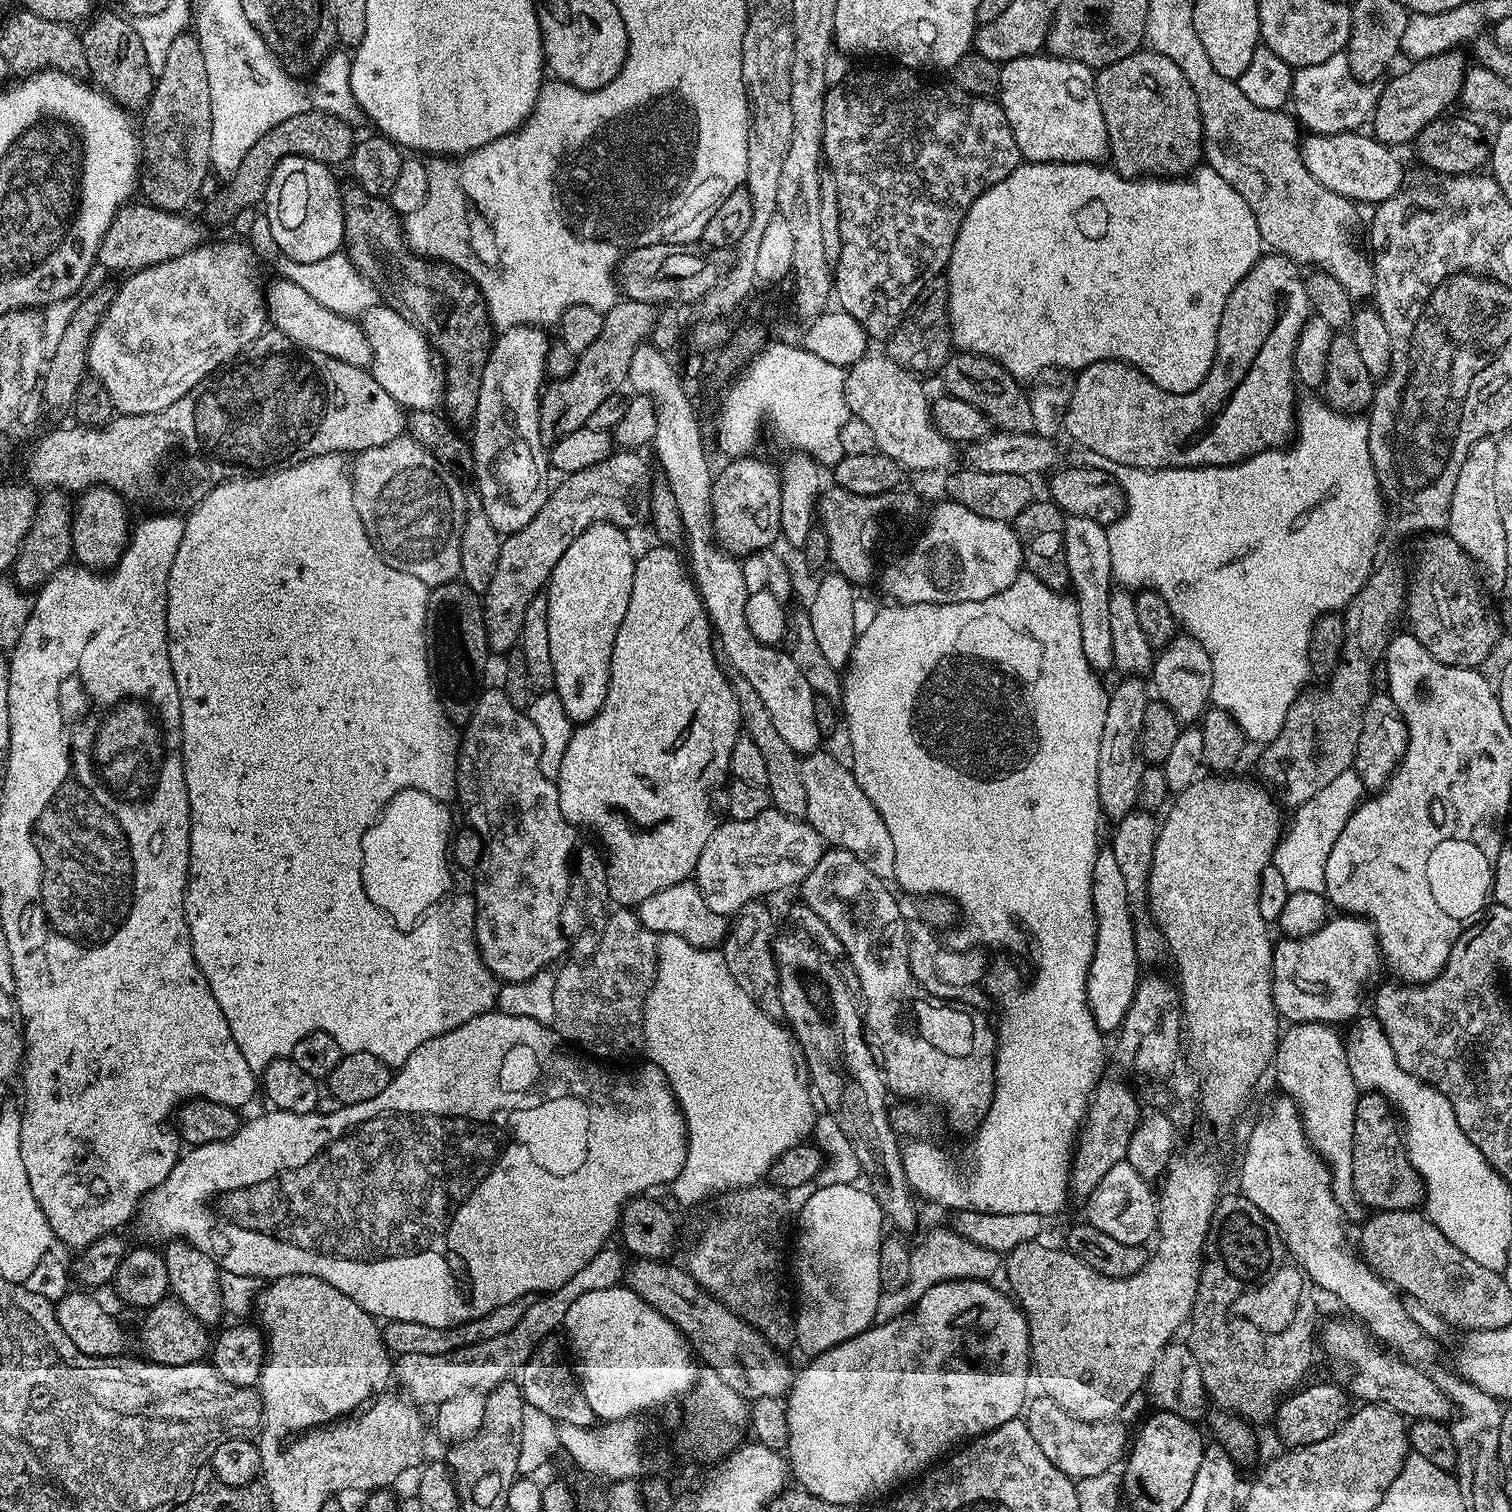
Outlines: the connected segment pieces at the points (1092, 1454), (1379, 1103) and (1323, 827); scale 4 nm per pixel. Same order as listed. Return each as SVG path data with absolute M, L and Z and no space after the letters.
M1036 1394L1033 1400L1031 1397L1027 1401L1026 1423L1030 1438L1038 1442L1038 1450L1042 1450L1042 1454L1046 1454L1046 1458L1050 1458L1050 1462L1054 1462L1058 1470L1062 1470L1062 1474L1075 1481L1113 1471L1121 1463L1130 1444L1130 1432L1128 1436L1119 1419L1099 1420L1091 1424L1074 1418L1066 1410L1062 1410L1062 1406L1054 1402L1054 1398L1043 1394Z
M1377 1092L1363 1093L1356 1104L1353 1186L1363 1207L1376 1212L1407 1212L1419 1209L1424 1202L1424 1179L1414 1170L1404 1147L1401 1121L1385 1096Z
M1355 770L1338 774L1314 798L1295 809L1292 826L1283 833L1276 853L1272 856L1272 865L1282 874L1289 892L1310 890L1314 894L1326 889L1326 862L1330 858L1330 850L1334 850L1334 842L1338 842L1338 834L1342 834L1342 826L1350 818L1350 814L1360 801L1365 799L1366 789L1362 778L1358 778Z

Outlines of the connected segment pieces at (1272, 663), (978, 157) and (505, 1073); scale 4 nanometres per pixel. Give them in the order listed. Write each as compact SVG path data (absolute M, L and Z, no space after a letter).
M1320 398L1301 399L1295 431L1290 446L1255 452L1237 464L1227 464L1225 468L1162 468L1153 472L1143 468L1125 468L1122 472L1126 493L1124 514L1113 524L1107 525L1115 583L1128 590L1151 590L1166 598L1183 631L1202 642L1206 654L1210 654L1212 700L1232 715L1249 741L1257 740L1260 746L1267 745L1280 733L1286 714L1309 683L1308 643L1314 622L1328 612L1340 612L1347 608L1368 580L1374 563L1373 557L1378 551L1376 531L1383 526L1384 512L1386 513L1374 462L1370 458L1368 421L1363 415L1339 412Z
M892 66L889 72L856 72L853 71L847 75L840 84L829 87L824 94L824 158L823 163L830 171L830 179L836 184L838 190L838 206L840 207L840 234L842 238L841 257L834 265L834 300L837 305L850 317L856 319L861 326L864 327L869 337L873 341L887 341L888 335L898 326L898 322L902 322L902 318L910 310L910 306L918 298L918 294L922 294L922 286L926 286L926 282L937 279L947 269L948 259L954 250L954 238L958 238L958 230L962 226L962 218L966 218L966 210L970 210L970 206L974 206L974 202L986 190L990 190L990 186L994 186L998 182L1002 182L1002 178L1006 178L1015 168L1020 167L1022 157L1018 150L1018 142L1014 142L1014 134L1010 130L1010 122L1006 122L1006 114L1000 108L999 103L995 99L985 98L982 96L971 96L963 92L961 88L955 86L947 86L943 88L940 84L923 84L919 80L917 73L912 70L901 70L899 67Z
M499 1010L483 1012L481 1016L470 1018L470 1022L466 1022L430 1042L422 1042L422 1046L418 1046L418 1050L414 1050L414 1054L410 1054L408 1061L393 1075L390 1086L386 1086L386 1090L382 1090L382 1094L378 1094L378 1098L374 1098L370 1102L346 1104L334 1114L320 1114L316 1111L294 1114L293 1112L268 1110L265 1116L260 1116L257 1120L250 1121L249 1124L248 1121L241 1123L240 1129L228 1140L189 1147L177 1160L174 1170L170 1170L166 1182L162 1182L154 1190L150 1190L148 1195L140 1201L138 1209L140 1224L142 1227L148 1228L150 1235L161 1236L164 1242L179 1238L185 1240L187 1244L193 1244L198 1250L210 1254L214 1258L217 1268L230 1274L254 1276L261 1282L271 1282L283 1276L322 1278L326 1282L330 1282L330 1286L334 1286L334 1290L342 1290L342 1294L346 1294L346 1298L358 1302L358 1306L362 1306L362 1310L366 1310L371 1316L384 1322L401 1320L402 1322L422 1322L422 1326L453 1328L455 1324L465 1324L474 1318L482 1318L486 1314L490 1314L490 1310L494 1310L498 1306L506 1306L506 1302L531 1297L531 1292L534 1292L533 1294L551 1293L558 1285L570 1282L570 1278L574 1278L574 1274L578 1274L578 1270L582 1270L582 1266L586 1266L586 1262L590 1262L590 1258L594 1258L594 1254L598 1254L601 1247L611 1241L608 1239L617 1231L620 1212L628 1201L651 1193L651 1188L658 1187L663 1180L671 1182L678 1178L680 1166L686 1162L688 1153L688 1127L684 1121L684 1115L680 1105L676 1103L672 1087L668 1085L666 1074L657 1064L644 1062L641 1068L633 1070L632 1076L625 1078L624 1084L619 1084L618 1073L612 1072L608 1076L606 1069L599 1068L599 1066L604 1066L596 1062L588 1062L592 1064L588 1064L584 1068L583 1062L576 1060L577 1053L575 1051L567 1052L567 1050L572 1051L566 1047L565 1041L561 1040L556 1033L555 1027L535 1021L534 1018L514 1017Z

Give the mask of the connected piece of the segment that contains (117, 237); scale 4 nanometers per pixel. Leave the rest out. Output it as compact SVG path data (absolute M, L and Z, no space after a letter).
M147 202L136 203L129 203L116 213L110 230L106 230L106 234L100 240L98 260L110 271L124 272L123 274L141 272L144 268L165 264L167 260L193 252L205 243L203 230L196 221L188 217L188 214L164 212Z

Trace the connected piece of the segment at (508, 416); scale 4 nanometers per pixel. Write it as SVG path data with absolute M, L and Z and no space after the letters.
M519 324L517 328L505 328L493 339L488 349L488 361L482 370L478 386L478 406L474 427L471 429L472 463L476 488L490 526L501 534L522 530L546 502L550 491L548 472L550 460L546 455L546 442L540 436L540 397L546 387L546 358L550 337L543 327Z

